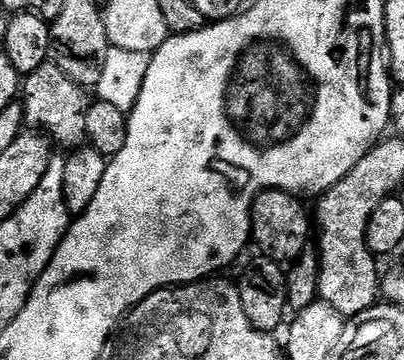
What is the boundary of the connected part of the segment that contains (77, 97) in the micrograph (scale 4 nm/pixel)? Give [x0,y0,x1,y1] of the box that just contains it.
[20,62,92,150]

